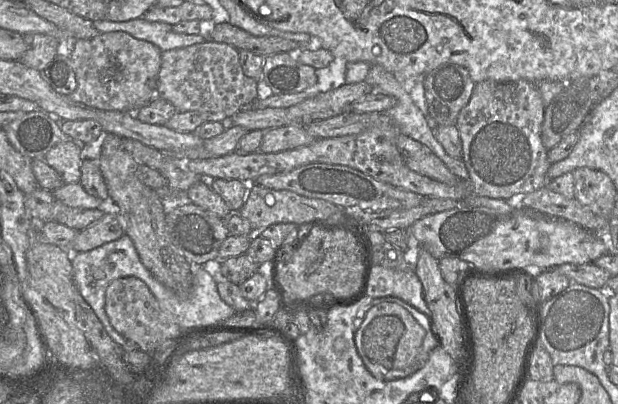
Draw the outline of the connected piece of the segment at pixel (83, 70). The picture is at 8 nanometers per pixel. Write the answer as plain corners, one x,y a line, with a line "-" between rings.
126,32
99,34
93,38
76,40
70,48
70,59
77,80
76,90
68,96
72,101
100,110
136,113
156,97
162,51
150,42
136,39

